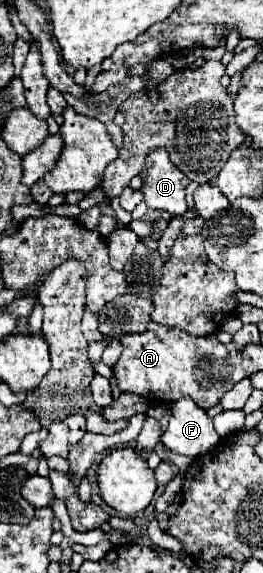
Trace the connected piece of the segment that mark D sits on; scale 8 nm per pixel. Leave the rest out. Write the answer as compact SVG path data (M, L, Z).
M154 149L146 157L140 179L144 181L140 191L150 209L168 211L174 217L186 213L186 187L190 185L190 179L170 163L166 149Z

